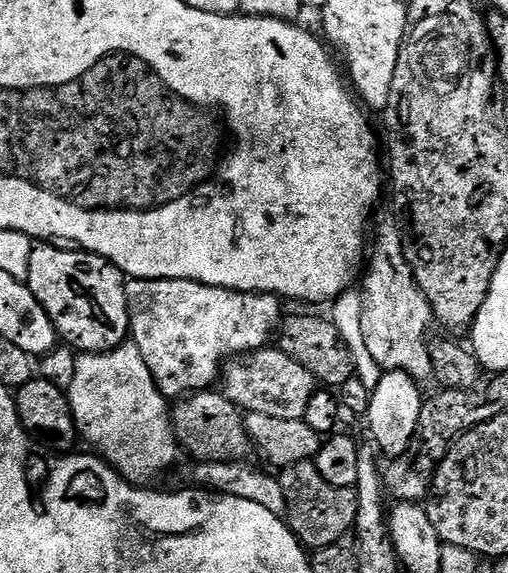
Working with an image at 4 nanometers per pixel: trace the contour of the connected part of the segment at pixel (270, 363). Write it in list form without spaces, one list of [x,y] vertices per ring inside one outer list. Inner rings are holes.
[[[279,347],[256,349],[254,353],[234,357],[224,362],[219,374],[220,392],[231,403],[235,403],[238,409],[276,419],[302,420],[307,403],[311,403],[318,388],[319,383],[311,371],[295,363],[295,359],[291,359],[291,355]]]

